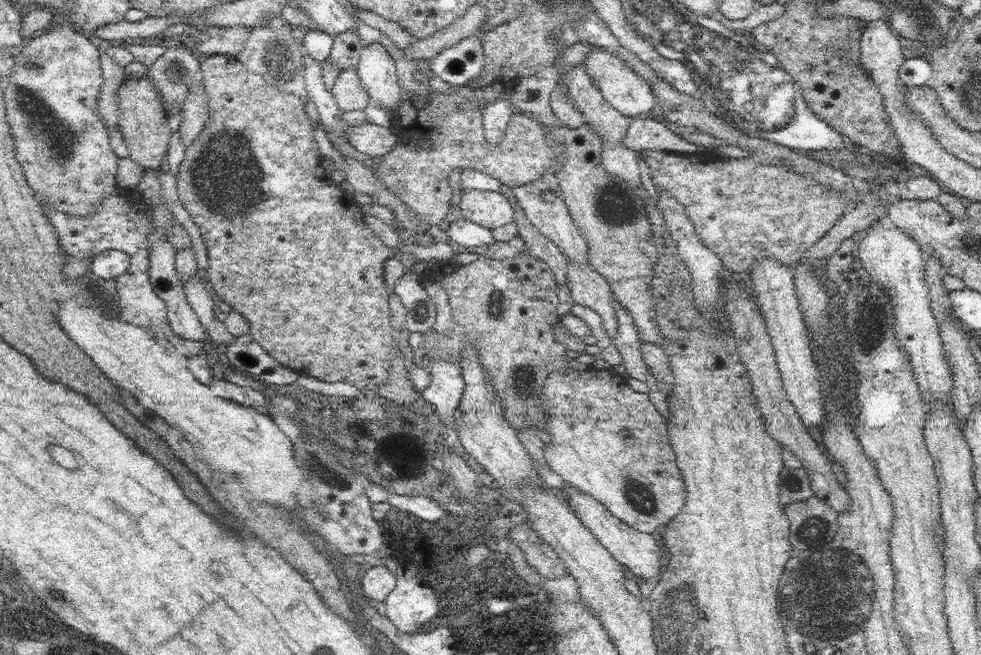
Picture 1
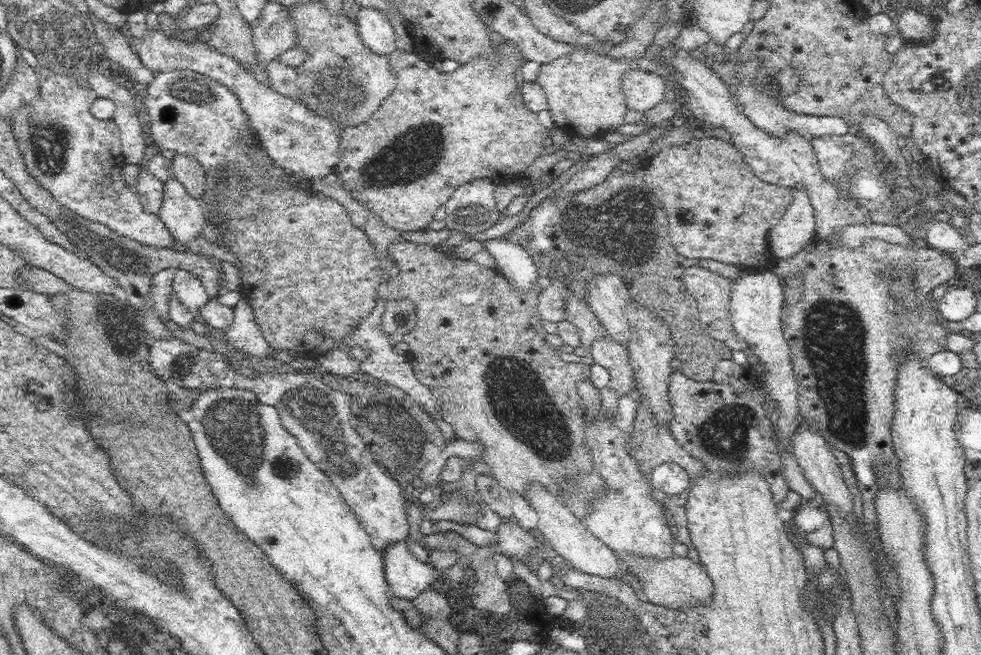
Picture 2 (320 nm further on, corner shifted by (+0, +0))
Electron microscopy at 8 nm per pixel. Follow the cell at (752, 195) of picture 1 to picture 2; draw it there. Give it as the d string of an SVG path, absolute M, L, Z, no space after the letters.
M708 137L703 139L692 139L685 145L669 146L661 148L655 155L650 158L646 158L643 165L644 183L648 185L648 188L654 192L656 198L662 203L662 207L667 214L669 220L669 237L672 246L680 254L680 256L689 259L712 259L718 262L724 262L725 264L742 264L745 269L753 270L758 273L765 273L766 271L773 271L778 264L778 258L772 258L772 254L769 252L767 245L767 236L769 230L776 226L776 223L784 216L784 213L788 210L793 199L793 189L787 186L776 186L769 182L760 180L751 170L740 150L732 142L724 142L716 137Z

